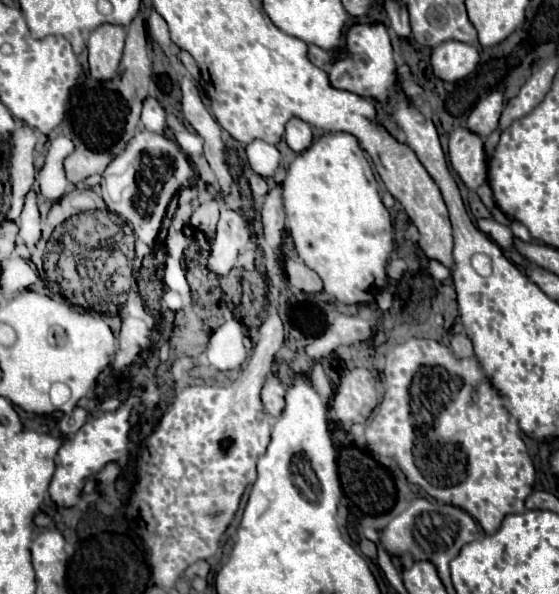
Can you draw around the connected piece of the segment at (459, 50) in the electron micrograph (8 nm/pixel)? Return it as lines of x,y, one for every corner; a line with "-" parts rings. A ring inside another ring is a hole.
460,41
440,43
430,55
434,75
448,83
460,81
466,75
470,75
476,69
478,61
480,61
480,55
476,47

